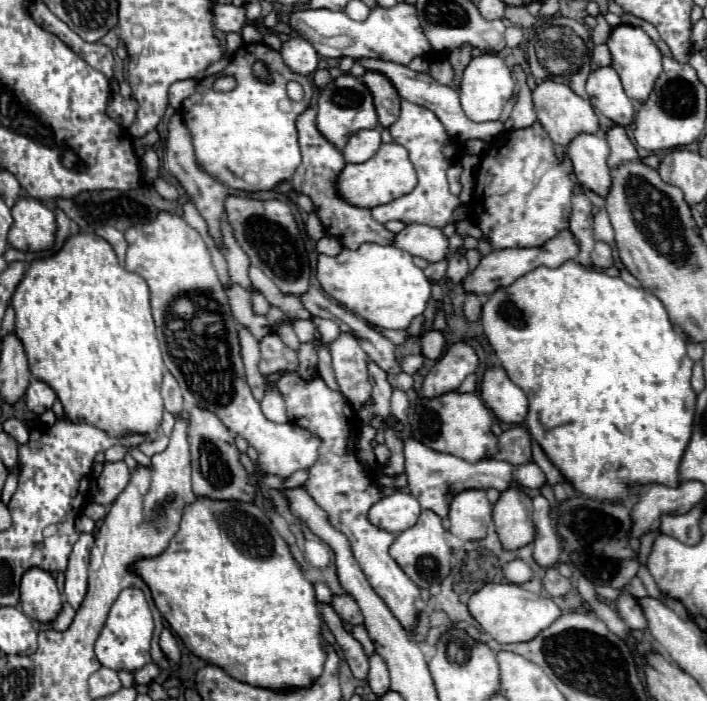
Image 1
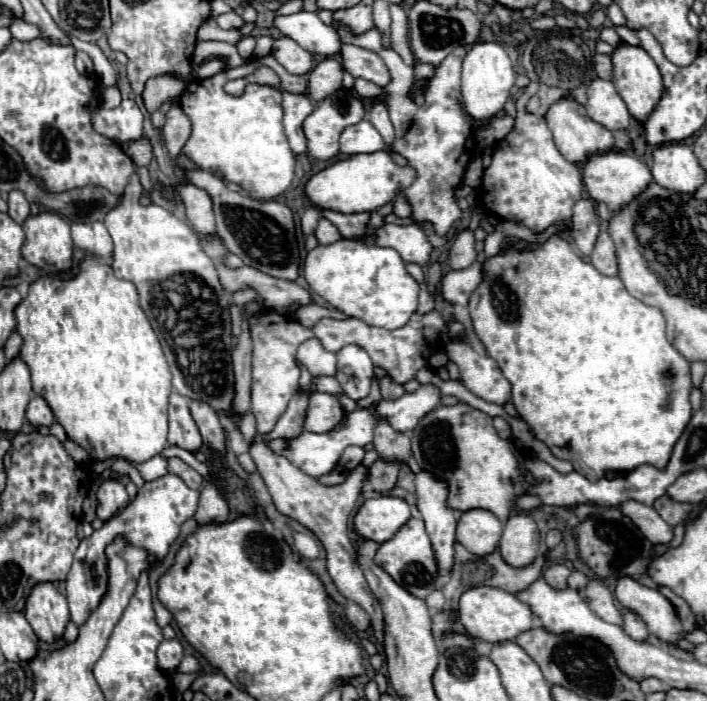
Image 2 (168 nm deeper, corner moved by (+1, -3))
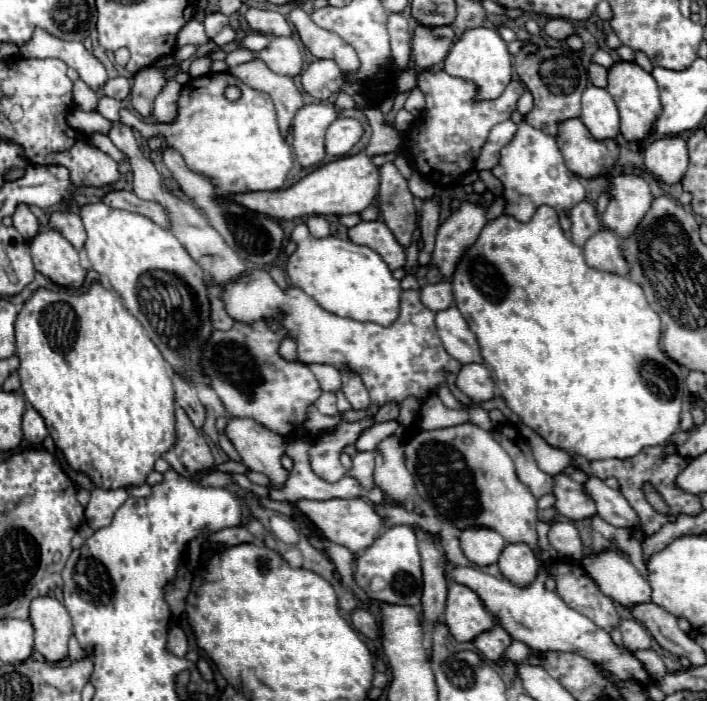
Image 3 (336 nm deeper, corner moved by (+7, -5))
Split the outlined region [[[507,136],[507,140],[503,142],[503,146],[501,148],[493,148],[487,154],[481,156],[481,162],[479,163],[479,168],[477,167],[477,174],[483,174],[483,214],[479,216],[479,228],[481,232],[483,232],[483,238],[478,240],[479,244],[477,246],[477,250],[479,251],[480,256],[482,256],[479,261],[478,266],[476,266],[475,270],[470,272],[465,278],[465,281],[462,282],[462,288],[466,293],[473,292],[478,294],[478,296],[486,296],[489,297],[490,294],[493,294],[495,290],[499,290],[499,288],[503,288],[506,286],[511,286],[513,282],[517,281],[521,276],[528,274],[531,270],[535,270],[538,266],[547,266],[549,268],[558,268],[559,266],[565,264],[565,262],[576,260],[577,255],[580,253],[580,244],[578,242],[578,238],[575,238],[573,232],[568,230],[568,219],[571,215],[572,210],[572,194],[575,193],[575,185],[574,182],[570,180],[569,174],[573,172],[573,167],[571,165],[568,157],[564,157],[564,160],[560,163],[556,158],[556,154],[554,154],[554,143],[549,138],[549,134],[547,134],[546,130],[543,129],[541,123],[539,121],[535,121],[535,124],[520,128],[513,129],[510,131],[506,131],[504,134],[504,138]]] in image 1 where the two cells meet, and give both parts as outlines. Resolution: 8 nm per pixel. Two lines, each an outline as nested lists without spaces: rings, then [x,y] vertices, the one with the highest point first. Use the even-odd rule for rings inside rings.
[[[535,121],[535,124],[520,128],[513,129],[510,131],[506,131],[504,134],[504,138],[507,136],[507,140],[503,142],[503,146],[501,148],[493,148],[487,154],[481,156],[481,162],[479,163],[479,168],[477,167],[477,174],[483,174],[483,214],[479,216],[479,228],[481,232],[483,232],[483,238],[478,240],[479,244],[477,246],[477,250],[479,251],[480,256],[488,256],[491,252],[495,252],[495,250],[503,250],[505,248],[530,248],[530,247],[538,247],[543,243],[547,242],[550,238],[553,238],[558,232],[561,230],[568,229],[568,219],[571,215],[572,210],[572,194],[575,193],[575,185],[574,182],[570,180],[569,174],[573,172],[573,167],[571,165],[568,157],[564,157],[564,160],[560,163],[556,158],[556,154],[554,154],[554,143],[549,138],[549,134],[547,134],[546,130],[543,129],[541,123],[539,121]]]
[[[561,230],[538,247],[530,248],[505,248],[503,250],[495,250],[488,256],[483,256],[479,261],[475,270],[470,272],[462,282],[462,288],[466,293],[473,292],[478,296],[489,297],[495,290],[506,286],[511,286],[521,276],[528,274],[531,270],[535,270],[538,266],[547,266],[549,268],[558,268],[565,262],[576,260],[580,253],[580,244],[578,238],[575,238],[571,230]]]

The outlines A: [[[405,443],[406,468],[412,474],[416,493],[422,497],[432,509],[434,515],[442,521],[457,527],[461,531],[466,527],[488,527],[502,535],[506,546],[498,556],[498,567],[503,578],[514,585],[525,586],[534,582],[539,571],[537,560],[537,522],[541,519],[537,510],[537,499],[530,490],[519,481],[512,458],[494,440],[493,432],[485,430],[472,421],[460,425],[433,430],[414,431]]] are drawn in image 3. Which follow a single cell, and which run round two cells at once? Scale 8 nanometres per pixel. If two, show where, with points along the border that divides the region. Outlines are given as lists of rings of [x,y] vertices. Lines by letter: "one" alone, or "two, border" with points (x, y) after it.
A: two, border (507, 542), (525, 542), (536, 554)

